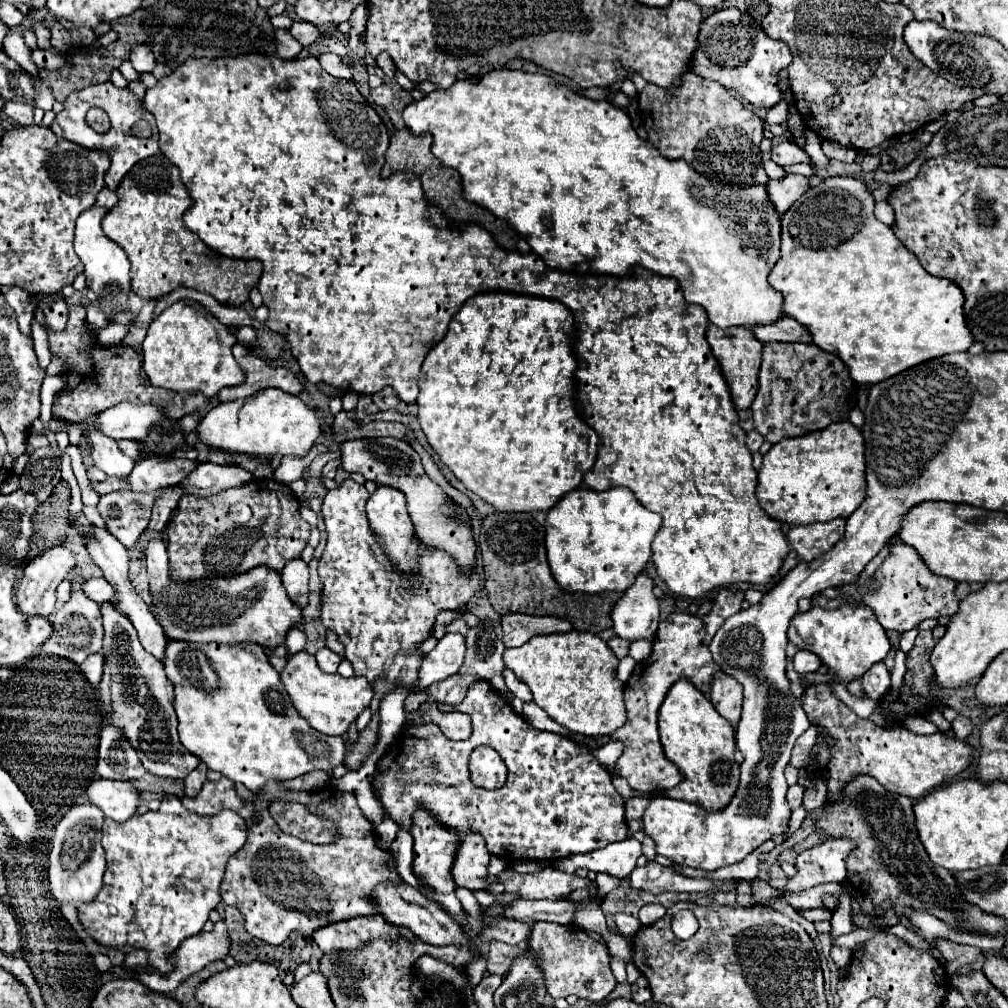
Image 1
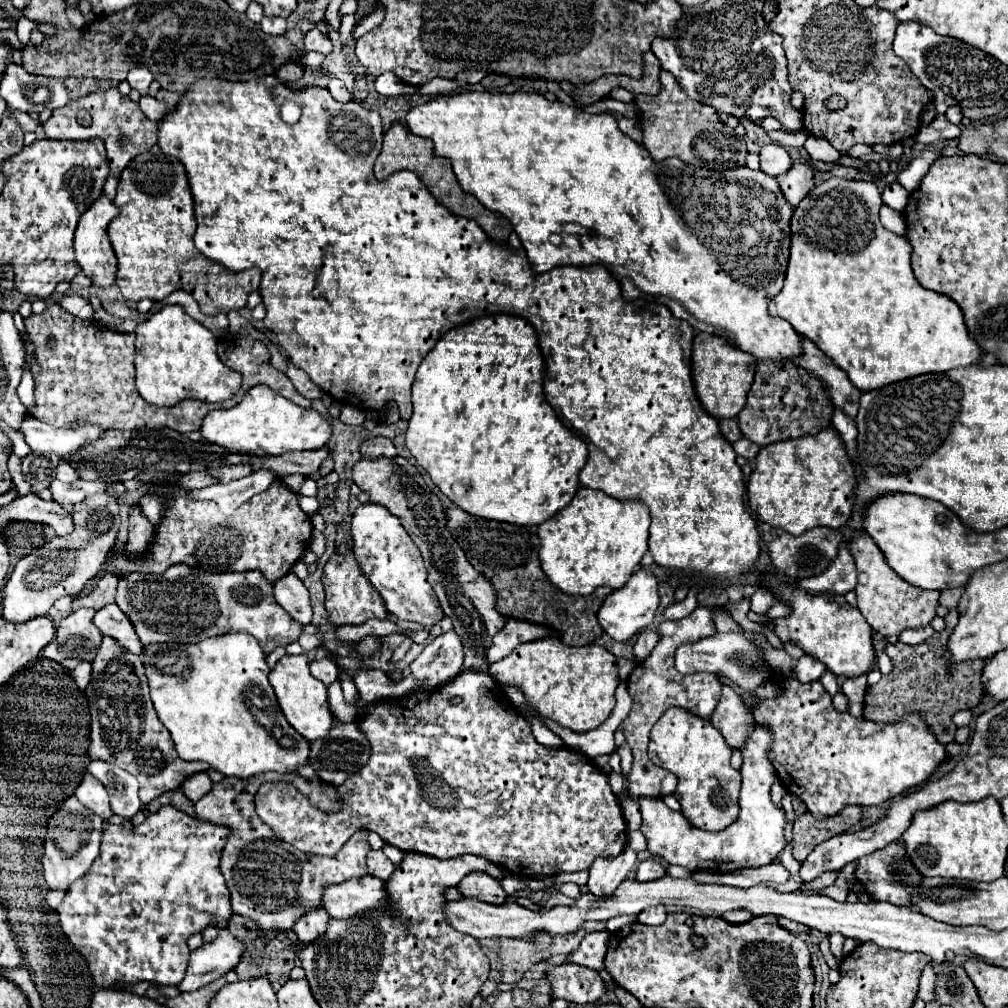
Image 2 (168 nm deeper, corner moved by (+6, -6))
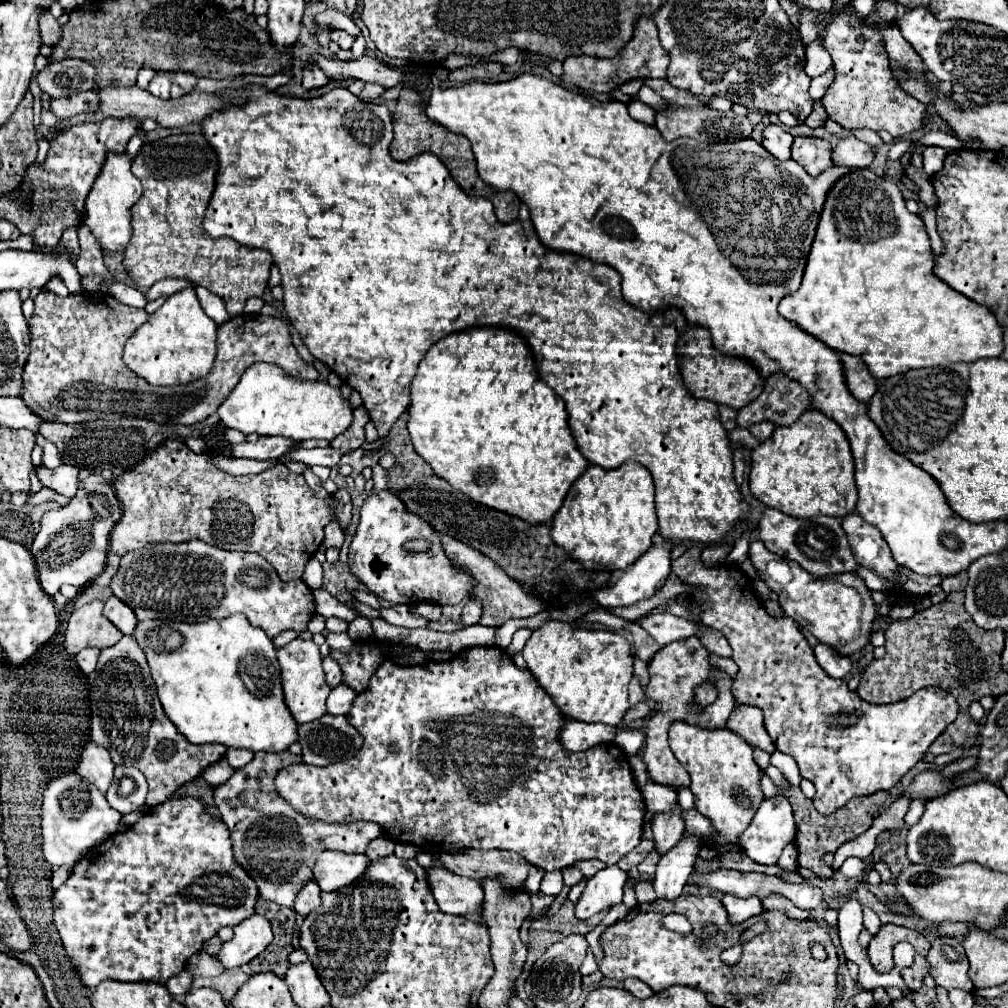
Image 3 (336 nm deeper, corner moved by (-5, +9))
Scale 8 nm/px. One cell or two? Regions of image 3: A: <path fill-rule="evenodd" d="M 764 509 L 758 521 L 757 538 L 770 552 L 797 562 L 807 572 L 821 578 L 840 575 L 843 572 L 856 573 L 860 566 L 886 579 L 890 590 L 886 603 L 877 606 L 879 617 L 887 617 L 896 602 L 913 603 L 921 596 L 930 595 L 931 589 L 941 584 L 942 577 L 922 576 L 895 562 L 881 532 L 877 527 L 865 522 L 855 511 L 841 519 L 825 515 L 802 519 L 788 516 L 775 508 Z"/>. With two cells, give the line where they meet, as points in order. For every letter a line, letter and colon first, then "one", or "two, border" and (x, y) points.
A: two, border (840, 519), (839, 523), (845, 533), (852, 556), (859, 565)

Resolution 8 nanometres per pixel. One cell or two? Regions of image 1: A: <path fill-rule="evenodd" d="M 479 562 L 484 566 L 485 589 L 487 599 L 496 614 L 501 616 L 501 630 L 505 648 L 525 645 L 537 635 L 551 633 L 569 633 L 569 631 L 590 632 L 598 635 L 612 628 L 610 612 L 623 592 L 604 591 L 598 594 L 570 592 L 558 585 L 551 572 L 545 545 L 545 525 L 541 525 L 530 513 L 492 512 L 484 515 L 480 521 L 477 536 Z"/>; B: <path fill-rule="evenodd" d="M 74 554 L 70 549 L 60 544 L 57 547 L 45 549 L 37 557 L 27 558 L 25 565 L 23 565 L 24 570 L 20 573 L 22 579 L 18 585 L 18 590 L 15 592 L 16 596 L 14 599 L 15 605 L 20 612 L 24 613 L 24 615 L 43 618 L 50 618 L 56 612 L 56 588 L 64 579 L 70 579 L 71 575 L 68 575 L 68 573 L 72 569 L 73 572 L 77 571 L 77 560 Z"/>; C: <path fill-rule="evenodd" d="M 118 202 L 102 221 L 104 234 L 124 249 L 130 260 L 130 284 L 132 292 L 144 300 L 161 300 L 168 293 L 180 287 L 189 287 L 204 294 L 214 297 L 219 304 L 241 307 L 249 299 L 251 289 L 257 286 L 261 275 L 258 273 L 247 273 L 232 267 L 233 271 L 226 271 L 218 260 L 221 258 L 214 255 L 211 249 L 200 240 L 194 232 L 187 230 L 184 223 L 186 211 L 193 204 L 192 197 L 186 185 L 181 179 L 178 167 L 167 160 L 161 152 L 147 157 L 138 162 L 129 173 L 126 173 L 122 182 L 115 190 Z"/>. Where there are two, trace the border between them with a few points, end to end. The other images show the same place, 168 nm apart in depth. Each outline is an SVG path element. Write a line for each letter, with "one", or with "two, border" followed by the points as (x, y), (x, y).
A: two, border (501, 616), (509, 612), (553, 615), (567, 620), (573, 629)
B: one
C: one

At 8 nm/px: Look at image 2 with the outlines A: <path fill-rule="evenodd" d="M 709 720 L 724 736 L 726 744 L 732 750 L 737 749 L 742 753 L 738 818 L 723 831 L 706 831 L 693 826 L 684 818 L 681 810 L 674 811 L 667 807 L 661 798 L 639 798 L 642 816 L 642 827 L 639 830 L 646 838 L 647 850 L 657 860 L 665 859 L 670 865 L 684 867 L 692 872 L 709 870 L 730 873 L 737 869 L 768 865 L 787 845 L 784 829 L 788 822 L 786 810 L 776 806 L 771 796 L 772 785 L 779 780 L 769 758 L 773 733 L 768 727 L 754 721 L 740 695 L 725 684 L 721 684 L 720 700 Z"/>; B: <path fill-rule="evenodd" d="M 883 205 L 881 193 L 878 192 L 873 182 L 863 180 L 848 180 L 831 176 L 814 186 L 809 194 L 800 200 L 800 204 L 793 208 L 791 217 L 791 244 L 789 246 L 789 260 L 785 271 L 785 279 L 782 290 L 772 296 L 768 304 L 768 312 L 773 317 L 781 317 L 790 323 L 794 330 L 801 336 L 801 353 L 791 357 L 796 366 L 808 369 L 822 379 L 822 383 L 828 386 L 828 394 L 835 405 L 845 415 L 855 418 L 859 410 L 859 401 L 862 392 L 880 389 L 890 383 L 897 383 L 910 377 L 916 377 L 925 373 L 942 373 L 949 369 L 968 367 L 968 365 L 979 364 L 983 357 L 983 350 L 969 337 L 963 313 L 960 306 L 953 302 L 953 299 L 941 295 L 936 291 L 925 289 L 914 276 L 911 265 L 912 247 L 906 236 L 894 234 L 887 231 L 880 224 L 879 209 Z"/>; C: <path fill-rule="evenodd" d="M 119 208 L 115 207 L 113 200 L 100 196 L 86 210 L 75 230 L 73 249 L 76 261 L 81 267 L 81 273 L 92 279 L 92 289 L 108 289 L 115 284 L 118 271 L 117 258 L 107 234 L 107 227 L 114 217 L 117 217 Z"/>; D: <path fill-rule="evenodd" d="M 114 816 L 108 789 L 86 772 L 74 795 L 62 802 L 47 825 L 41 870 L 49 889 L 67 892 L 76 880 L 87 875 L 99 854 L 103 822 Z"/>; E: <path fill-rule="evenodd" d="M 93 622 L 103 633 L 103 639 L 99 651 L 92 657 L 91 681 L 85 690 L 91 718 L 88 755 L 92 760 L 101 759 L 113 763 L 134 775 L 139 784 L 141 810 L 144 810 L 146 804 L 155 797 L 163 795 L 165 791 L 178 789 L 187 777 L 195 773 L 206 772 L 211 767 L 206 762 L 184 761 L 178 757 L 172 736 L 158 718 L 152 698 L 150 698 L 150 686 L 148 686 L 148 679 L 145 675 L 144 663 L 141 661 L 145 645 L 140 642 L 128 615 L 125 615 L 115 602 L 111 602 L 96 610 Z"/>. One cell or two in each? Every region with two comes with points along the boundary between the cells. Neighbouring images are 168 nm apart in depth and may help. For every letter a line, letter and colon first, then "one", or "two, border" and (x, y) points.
A: two, border (754, 721), (748, 727), (742, 746), (738, 749)
B: two, border (801, 337), (809, 338), (845, 373), (847, 378), (856, 387), (863, 391)
C: one
D: two, border (74, 794), (83, 804), (104, 820)
E: two, border (103, 635), (107, 634), (122, 647), (140, 656)

